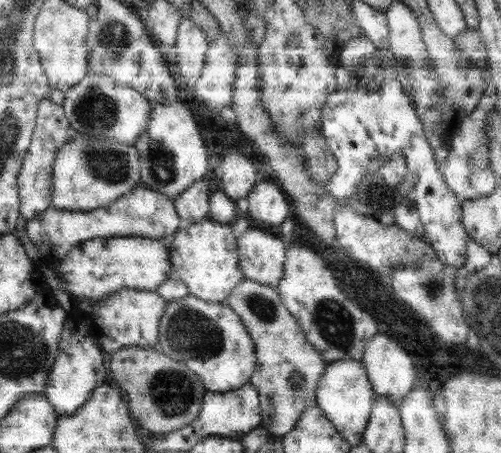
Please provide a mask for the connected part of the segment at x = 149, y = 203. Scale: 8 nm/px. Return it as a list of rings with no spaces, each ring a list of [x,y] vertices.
[[[139,184],[104,208],[89,211],[64,210],[51,204],[40,216],[27,221],[23,232],[28,234],[42,257],[50,254],[64,259],[73,246],[91,238],[144,237],[160,241],[161,238],[174,236],[182,225],[172,197]]]

